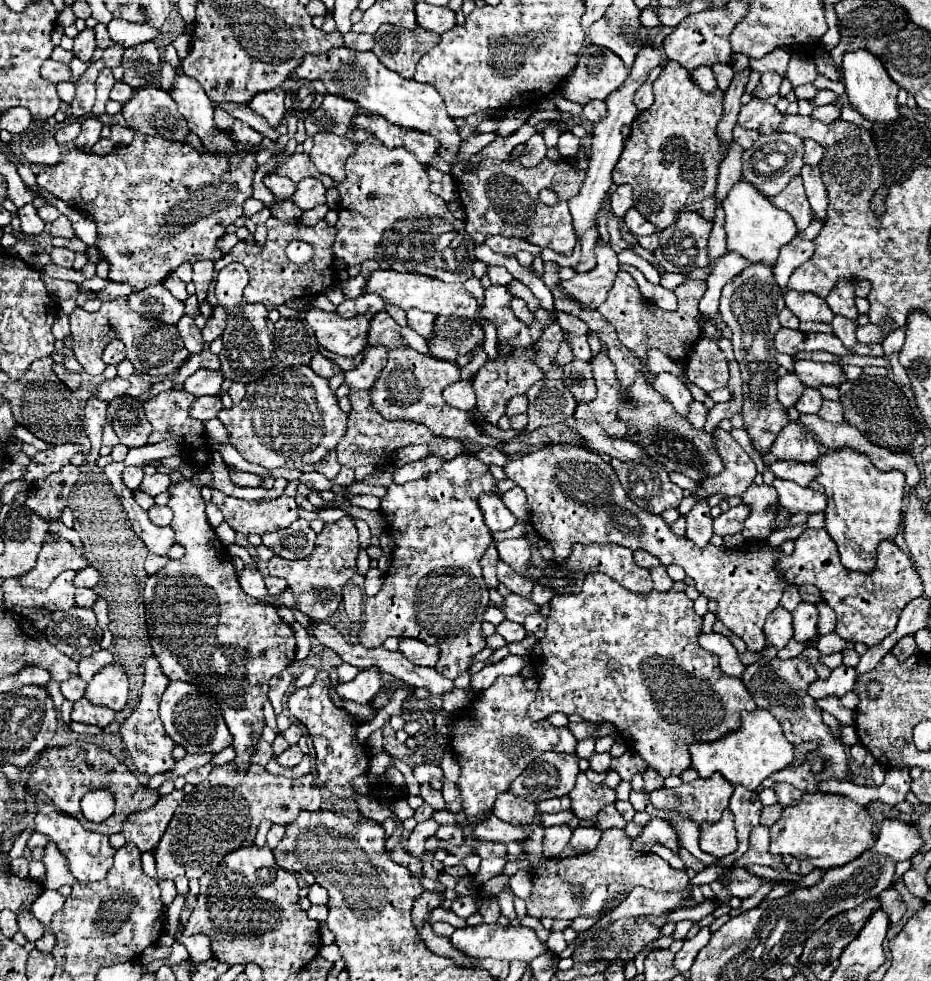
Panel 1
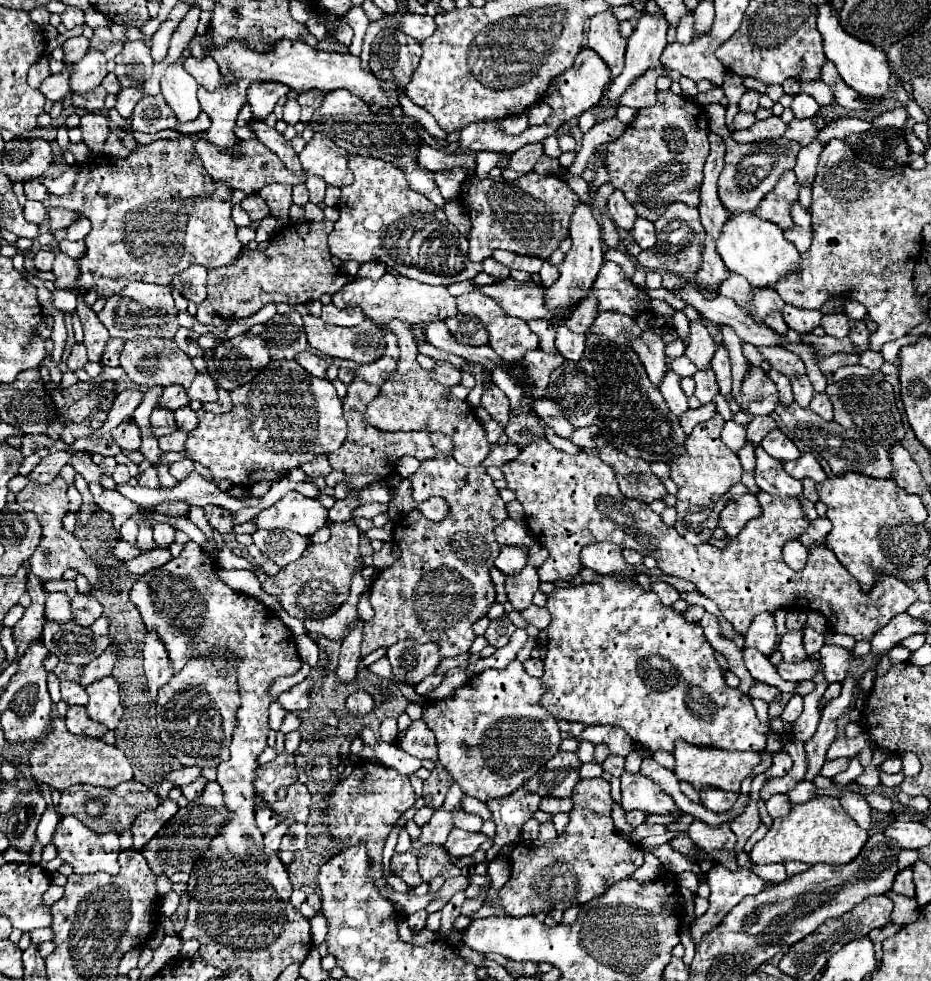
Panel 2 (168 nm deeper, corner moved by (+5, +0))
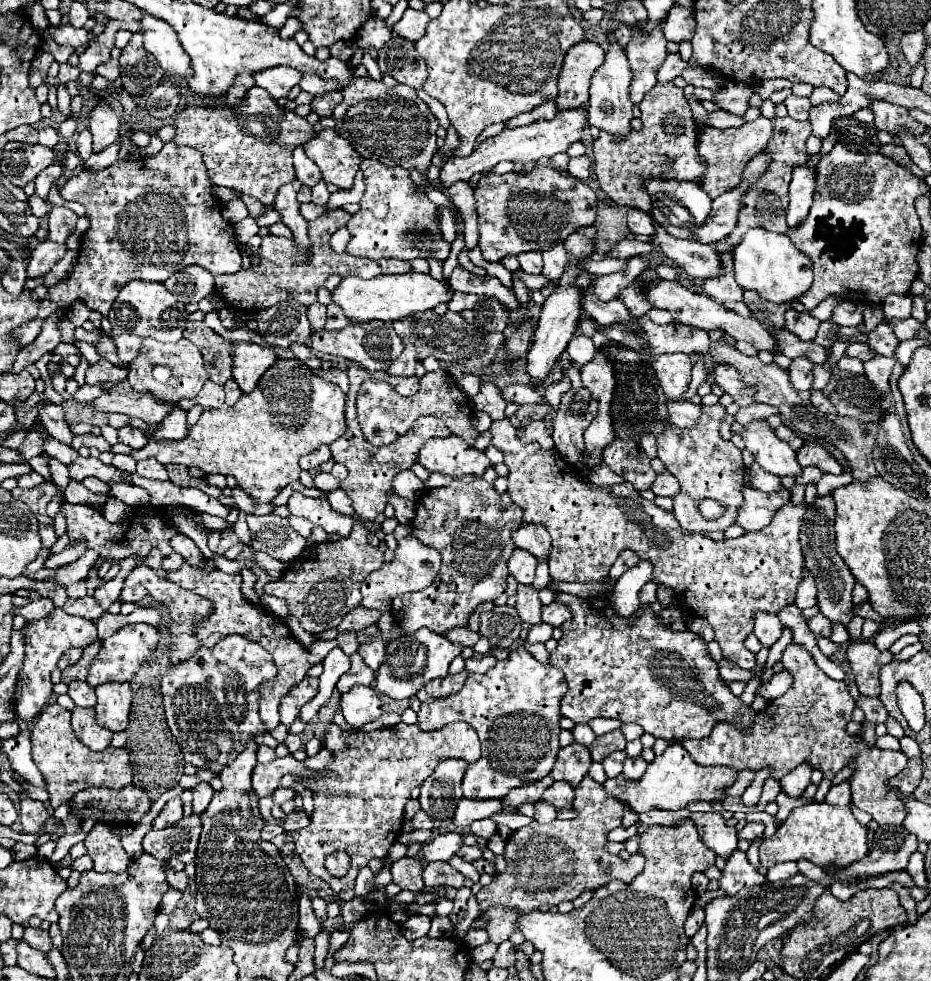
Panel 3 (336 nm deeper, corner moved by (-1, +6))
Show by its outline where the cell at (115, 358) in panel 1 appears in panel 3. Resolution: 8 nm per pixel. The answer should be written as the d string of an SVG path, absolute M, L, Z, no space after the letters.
M121 334L121 336L115 336L113 340L115 340L115 346L117 346L119 358L127 364L131 364L137 358L137 354L143 346L143 340L139 336L133 336L133 334Z

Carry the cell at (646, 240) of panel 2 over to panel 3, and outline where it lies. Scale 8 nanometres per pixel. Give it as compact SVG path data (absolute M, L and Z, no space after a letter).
M655 224L657 248L693 280L709 280L723 276L723 264L713 246L697 244L695 240L677 240L669 236L659 224Z

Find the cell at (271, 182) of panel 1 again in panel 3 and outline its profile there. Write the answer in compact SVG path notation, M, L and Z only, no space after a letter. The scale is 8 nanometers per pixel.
M293 180L285 186L279 188L277 196L275 196L275 210L283 216L283 224L293 232L293 238L295 242L299 244L305 260L309 260L309 246L311 246L311 240L309 240L309 234L307 234L307 220L299 214L299 202L297 202L297 192L301 188L301 182L299 180Z

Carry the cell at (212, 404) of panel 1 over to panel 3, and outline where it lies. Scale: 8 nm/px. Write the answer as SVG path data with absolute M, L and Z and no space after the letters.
M175 406L165 418L163 422L157 426L155 430L155 440L181 440L187 436L187 424L185 424L187 414L179 412L179 408Z

